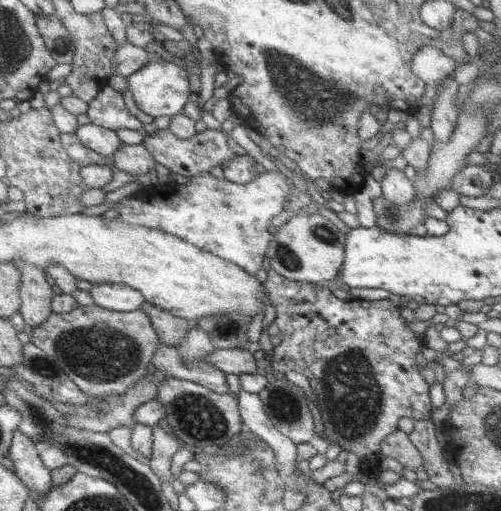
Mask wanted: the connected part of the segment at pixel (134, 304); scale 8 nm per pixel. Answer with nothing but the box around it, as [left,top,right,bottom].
[89,283,146,312]

